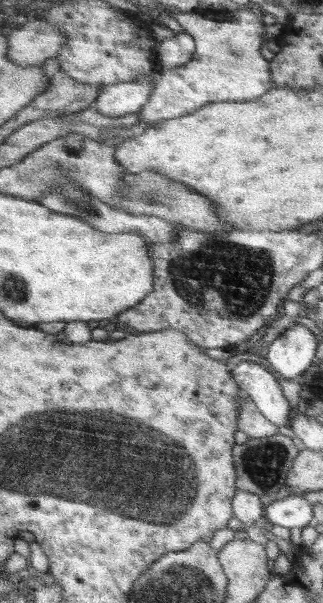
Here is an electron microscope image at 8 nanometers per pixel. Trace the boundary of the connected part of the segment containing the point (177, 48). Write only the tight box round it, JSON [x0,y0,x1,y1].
[158,30,196,70]

